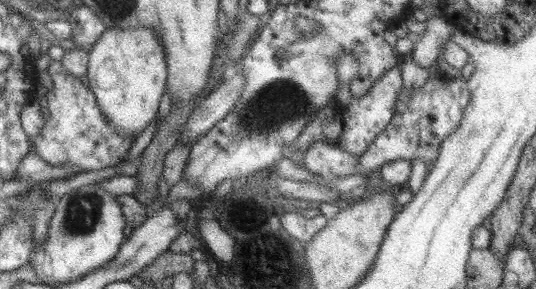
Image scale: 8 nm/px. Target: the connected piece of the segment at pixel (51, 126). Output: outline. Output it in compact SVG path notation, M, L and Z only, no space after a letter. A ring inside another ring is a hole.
M51 59L46 71L53 84L46 107L49 117L39 135L29 139L30 151L50 165L73 166L78 172L101 170L125 160L133 136L117 134L115 128L106 123L94 94L59 61Z

